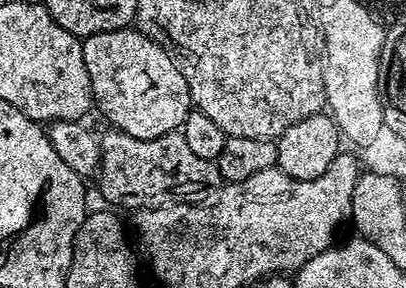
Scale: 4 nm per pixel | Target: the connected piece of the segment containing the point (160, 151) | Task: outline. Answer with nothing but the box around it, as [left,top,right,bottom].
[96,127,224,210]

